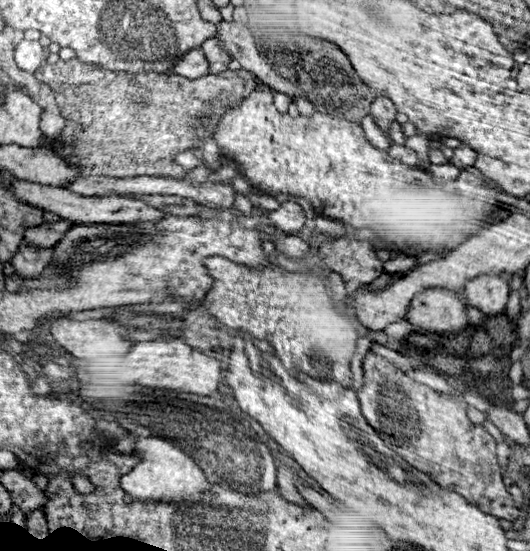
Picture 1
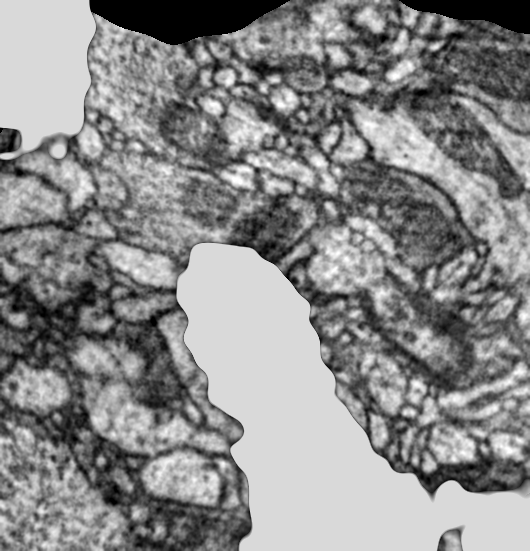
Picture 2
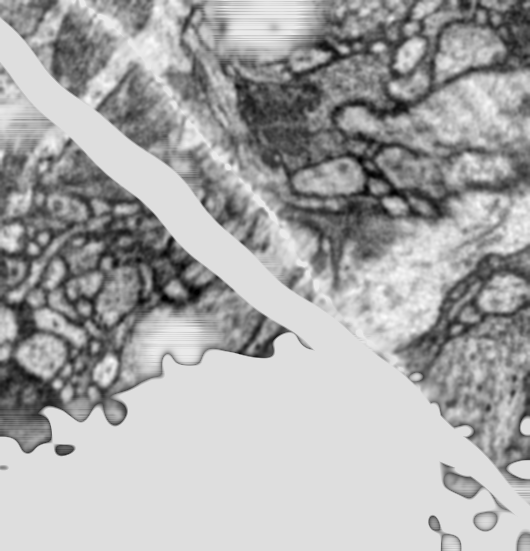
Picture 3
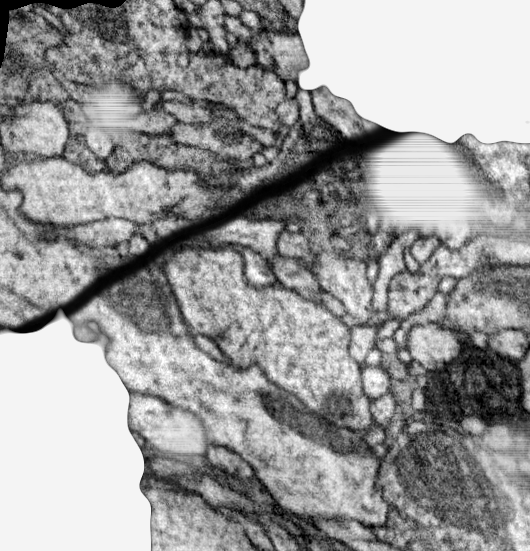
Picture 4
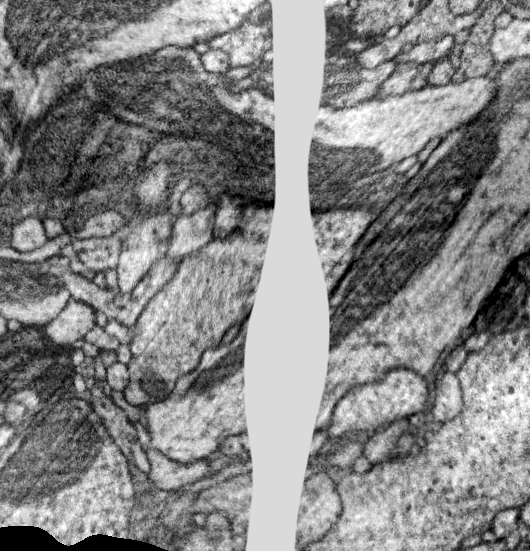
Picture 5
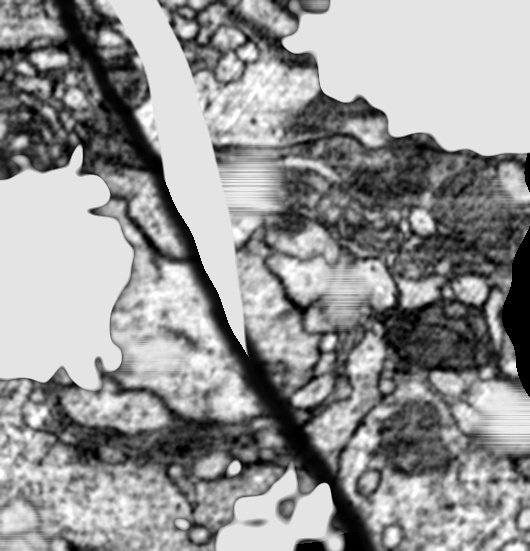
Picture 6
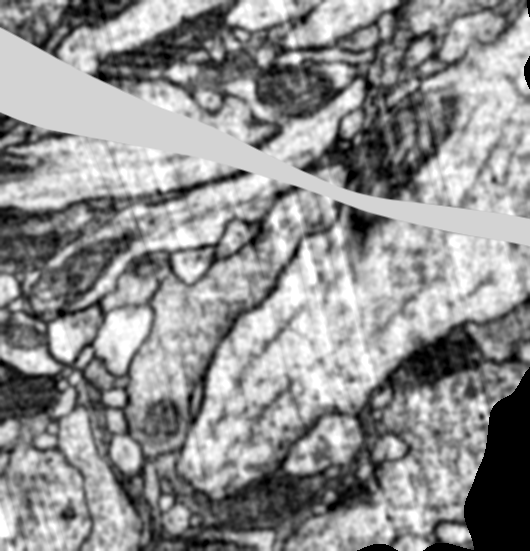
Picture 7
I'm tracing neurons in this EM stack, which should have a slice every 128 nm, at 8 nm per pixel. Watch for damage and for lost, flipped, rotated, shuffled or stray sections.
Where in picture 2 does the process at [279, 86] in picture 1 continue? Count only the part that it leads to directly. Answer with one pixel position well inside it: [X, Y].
[294, 167]

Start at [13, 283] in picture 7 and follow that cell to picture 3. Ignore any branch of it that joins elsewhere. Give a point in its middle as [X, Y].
[10, 238]

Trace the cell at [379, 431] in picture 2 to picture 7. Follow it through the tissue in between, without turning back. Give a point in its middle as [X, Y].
[126, 455]

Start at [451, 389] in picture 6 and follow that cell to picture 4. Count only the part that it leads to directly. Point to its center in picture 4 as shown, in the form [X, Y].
[498, 437]

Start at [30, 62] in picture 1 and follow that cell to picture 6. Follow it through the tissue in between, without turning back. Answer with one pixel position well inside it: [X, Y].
[75, 98]

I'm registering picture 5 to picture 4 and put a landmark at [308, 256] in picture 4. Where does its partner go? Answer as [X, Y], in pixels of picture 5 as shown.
[168, 225]

